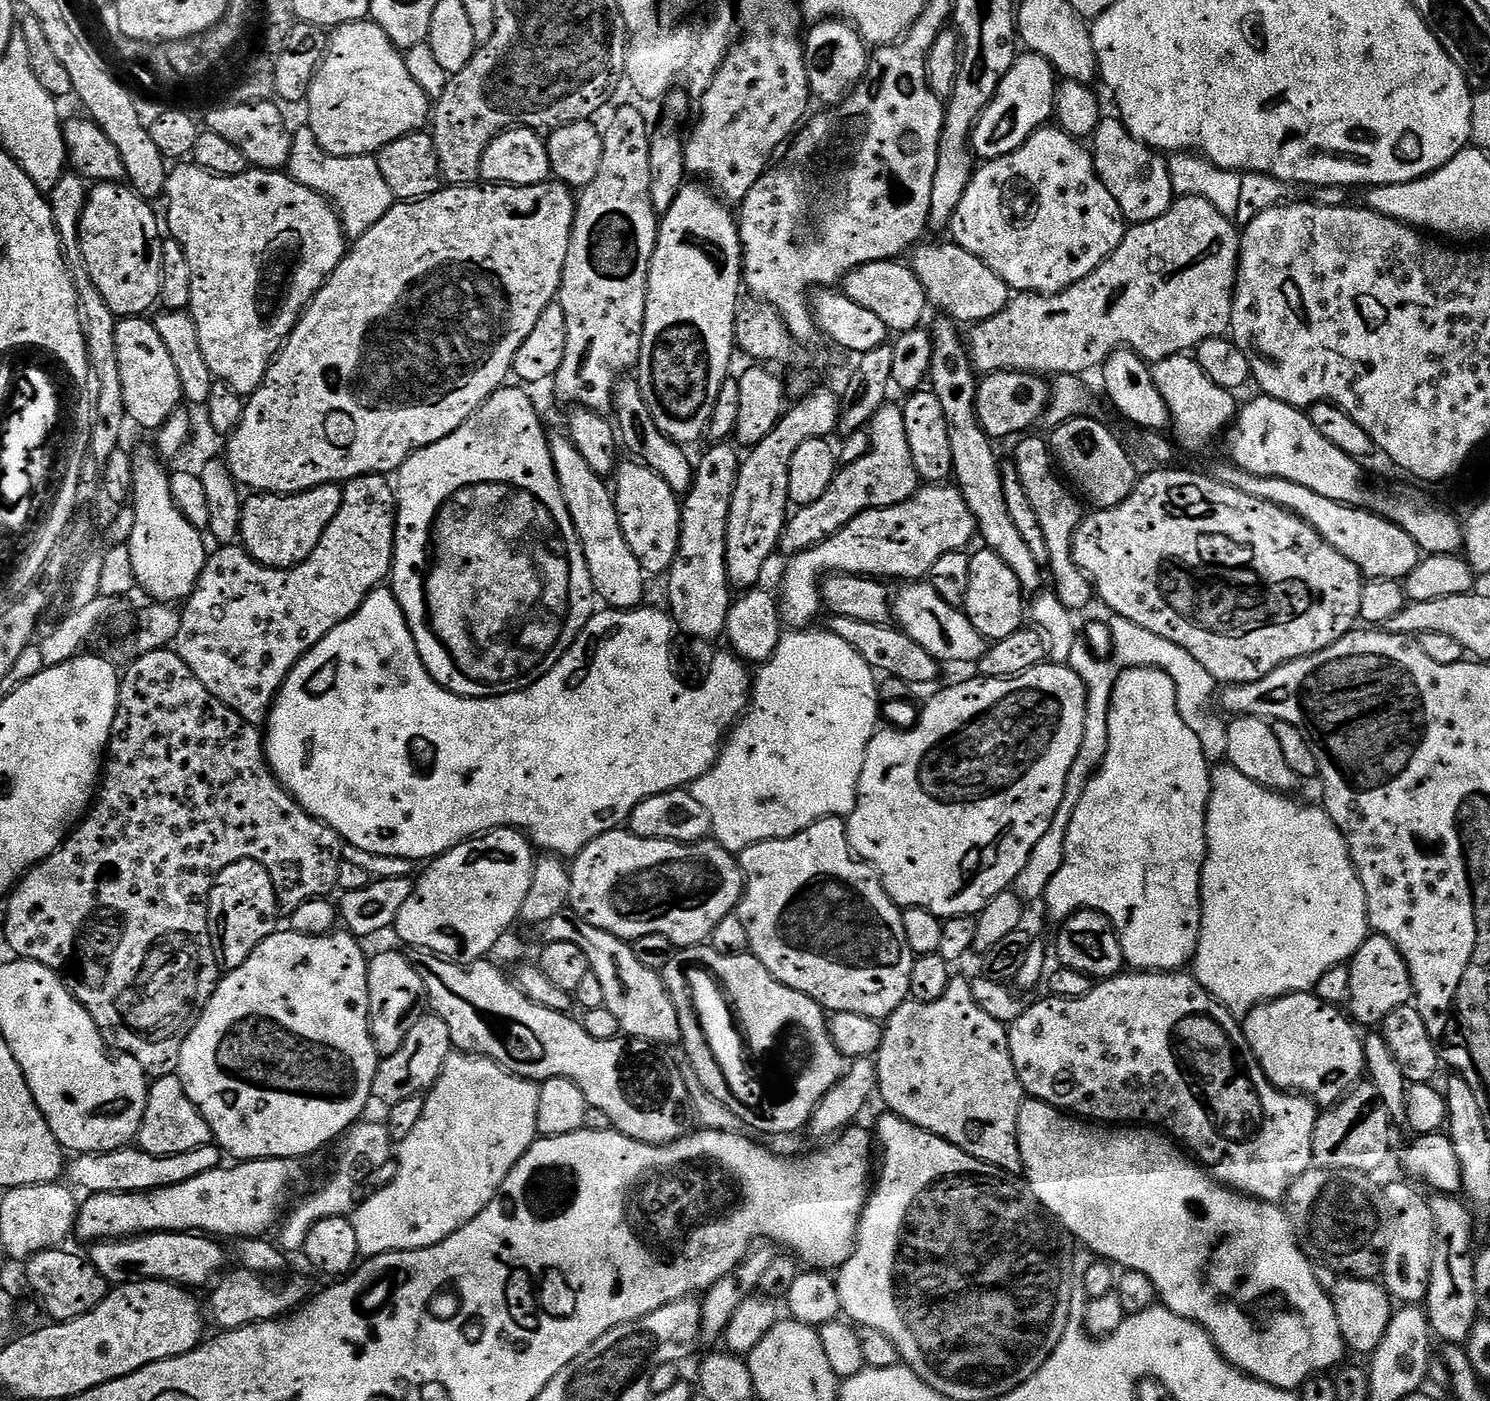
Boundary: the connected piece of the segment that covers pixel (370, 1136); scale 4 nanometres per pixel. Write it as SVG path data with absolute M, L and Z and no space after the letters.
M367 1120L353 1124L343 1139L339 1141L340 1153L336 1156L337 1164L332 1168L332 1177L317 1192L310 1193L297 1208L295 1205L283 1217L278 1228L278 1233L280 1232L278 1244L281 1249L289 1253L299 1253L306 1242L306 1234L310 1234L312 1227L322 1218L351 1217L352 1211L366 1195L364 1187L367 1186L368 1179L379 1168L386 1167L388 1160L390 1164L394 1156L394 1141L388 1132L387 1123L375 1124L374 1121Z

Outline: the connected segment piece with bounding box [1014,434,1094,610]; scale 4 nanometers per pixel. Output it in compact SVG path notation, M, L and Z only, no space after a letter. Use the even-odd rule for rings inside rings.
M1034 434L1025 435L1019 441L1021 444L1016 448L1014 461L1022 486L1025 487L1026 494L1029 495L1030 505L1037 512L1039 525L1042 526L1042 533L1046 536L1046 545L1049 551L1047 567L1050 571L1052 570L1050 580L1056 583L1054 585L1056 596L1066 608L1078 610L1078 608L1084 608L1091 600L1094 600L1092 581L1077 566L1072 557L1074 534L1082 519L1081 501L1078 499L1077 493L1058 475L1057 469L1054 467L1049 441L1047 439L1039 440L1038 437L1032 435Z

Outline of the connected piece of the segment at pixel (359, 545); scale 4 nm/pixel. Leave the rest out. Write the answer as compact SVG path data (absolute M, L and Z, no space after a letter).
M381 474L378 476L359 476L347 481L343 485L342 506L338 510L338 514L334 514L334 522L330 522L330 526L326 526L326 534L322 534L318 546L314 546L314 554L310 554L310 558L306 558L294 568L267 568L265 564L254 560L252 555L239 543L217 547L209 555L194 590L189 594L188 599L183 601L174 650L180 655L182 662L186 662L186 666L190 666L190 670L194 670L194 678L198 678L198 682L202 682L202 686L206 686L206 690L210 690L210 694L214 694L214 698L218 698L218 702L230 706L230 710L234 710L246 722L257 726L263 725L268 719L269 712L272 711L272 703L276 700L276 695L280 693L281 686L286 682L290 670L294 670L296 663L315 644L322 642L322 638L326 638L326 634L330 634L330 630L334 630L334 626L346 622L346 618L354 615L362 606L362 602L366 602L368 595L389 579L392 570L392 555L396 549L398 492L393 481L391 484L388 480L391 479L387 475Z

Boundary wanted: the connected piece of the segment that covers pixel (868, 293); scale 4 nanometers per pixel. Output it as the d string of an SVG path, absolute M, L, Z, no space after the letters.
M879 260L863 264L845 276L842 281L842 291L858 306L866 306L866 310L874 310L882 322L893 333L915 332L924 320L924 311L929 311L928 295L922 282L907 263L896 260Z

